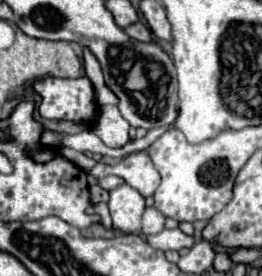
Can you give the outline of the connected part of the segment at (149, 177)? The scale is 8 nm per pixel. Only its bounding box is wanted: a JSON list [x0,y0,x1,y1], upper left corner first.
[91,151,161,197]

